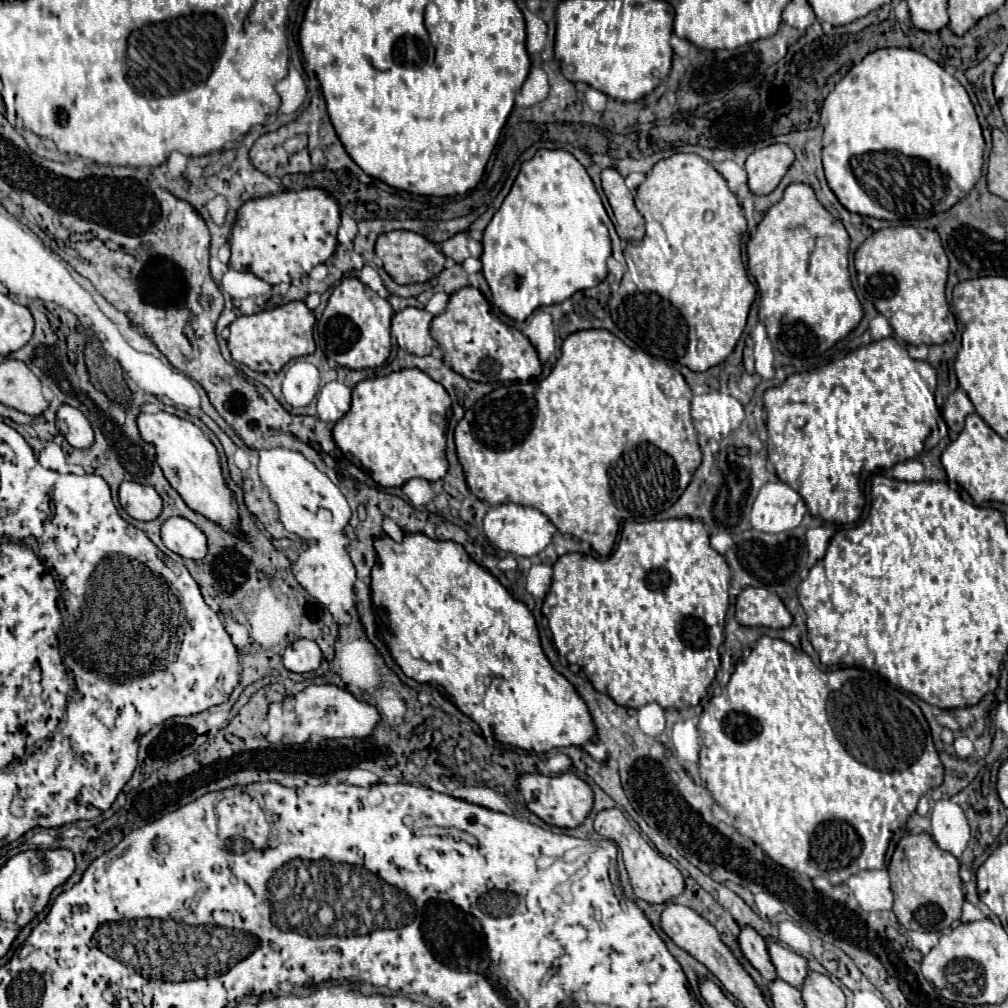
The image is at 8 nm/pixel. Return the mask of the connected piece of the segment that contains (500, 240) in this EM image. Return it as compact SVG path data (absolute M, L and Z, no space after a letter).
M539 149L533 159L521 165L521 171L509 195L505 197L503 205L493 215L491 223L483 233L481 263L495 305L507 317L515 321L525 321L531 315L531 311L539 305L561 303L577 291L599 285L607 275L607 259L611 255L611 238L605 224L609 219L585 167L569 151Z

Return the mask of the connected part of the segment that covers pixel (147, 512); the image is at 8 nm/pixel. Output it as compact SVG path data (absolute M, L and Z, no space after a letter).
M125 481L119 487L119 501L123 509L137 521L155 521L163 511L163 499L147 485Z

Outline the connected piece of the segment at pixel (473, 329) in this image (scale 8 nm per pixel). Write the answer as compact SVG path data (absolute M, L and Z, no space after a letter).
M463 287L449 297L445 313L431 321L431 335L443 351L443 361L471 381L529 381L541 375L541 361L531 341L519 329L501 323L475 287Z

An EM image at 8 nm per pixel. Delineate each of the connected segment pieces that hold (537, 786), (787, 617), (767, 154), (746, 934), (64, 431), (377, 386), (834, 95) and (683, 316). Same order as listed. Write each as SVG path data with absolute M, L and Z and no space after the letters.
M563 773L561 777L545 777L545 775L523 775L519 777L519 791L527 803L527 807L543 819L547 825L561 829L579 827L591 813L595 797L591 787L579 779L575 773Z
M745 587L739 593L735 619L747 627L763 625L773 629L789 627L793 621L791 613L785 609L777 593L761 589L761 587Z
M775 143L753 151L745 161L745 171L749 175L749 189L755 195L771 193L781 177L787 173L795 153L785 143Z
M741 927L741 935L739 935L739 945L743 955L749 959L749 963L767 979L767 981L775 981L777 979L777 971L775 965L769 957L769 949L765 939L751 927Z
M61 405L57 411L57 427L61 431L61 435L69 441L71 447L75 449L89 449L95 443L93 437L93 429L87 421L87 417L71 407L71 405Z
M415 367L401 369L385 377L365 379L355 385L351 409L335 423L333 439L347 459L353 461L357 457L359 463L369 471L369 475L383 487L401 487L413 477L437 481L447 473L449 467L445 459L445 421L449 403L451 401L443 385Z
M889 47L889 49L877 49L877 51L869 53L869 55L865 55L863 61L853 65L851 71L835 85L835 89L823 101L821 123L825 127L825 133L823 133L825 177L827 177L827 183L829 183L831 191L835 193L835 197L851 213L859 213L859 215L867 215L867 217L875 217L875 219L887 219L887 221L927 219L933 213L939 213L939 211L945 211L945 209L953 207L959 199L963 199L973 189L973 185L981 177L985 141L983 141L983 135L981 135L981 125L979 125L975 107L973 107L965 87L953 75L949 75L939 63L931 61L929 57L925 57L919 51Z
M675 153L657 161L639 185L634 201L645 217L647 231L643 239L629 241L625 249L628 270L620 282L619 295L609 299L611 317L645 353L681 363L691 371L707 371L733 353L757 295L741 259L741 235L747 229L743 209L721 173L695 153Z

